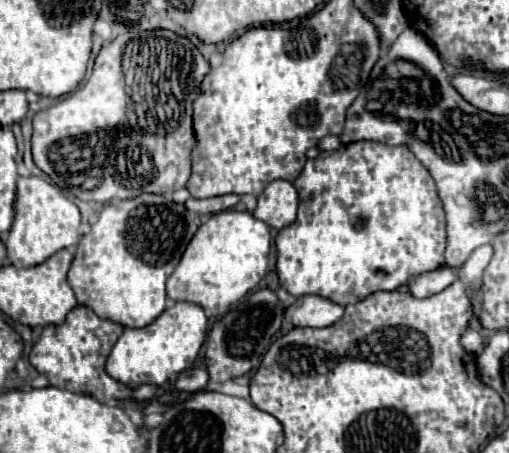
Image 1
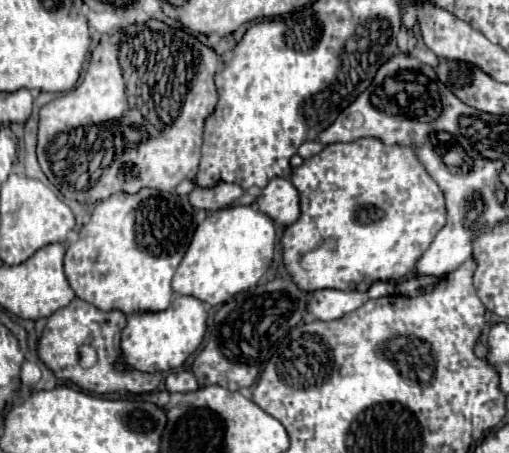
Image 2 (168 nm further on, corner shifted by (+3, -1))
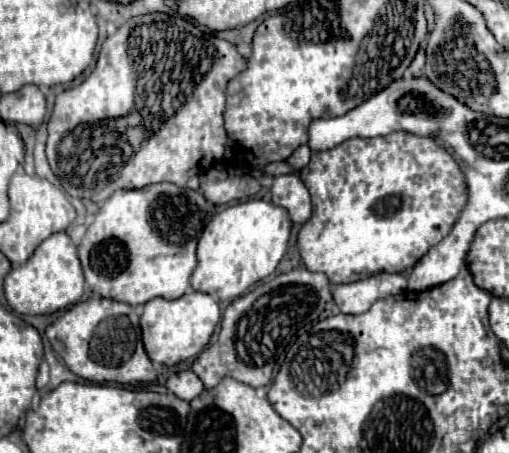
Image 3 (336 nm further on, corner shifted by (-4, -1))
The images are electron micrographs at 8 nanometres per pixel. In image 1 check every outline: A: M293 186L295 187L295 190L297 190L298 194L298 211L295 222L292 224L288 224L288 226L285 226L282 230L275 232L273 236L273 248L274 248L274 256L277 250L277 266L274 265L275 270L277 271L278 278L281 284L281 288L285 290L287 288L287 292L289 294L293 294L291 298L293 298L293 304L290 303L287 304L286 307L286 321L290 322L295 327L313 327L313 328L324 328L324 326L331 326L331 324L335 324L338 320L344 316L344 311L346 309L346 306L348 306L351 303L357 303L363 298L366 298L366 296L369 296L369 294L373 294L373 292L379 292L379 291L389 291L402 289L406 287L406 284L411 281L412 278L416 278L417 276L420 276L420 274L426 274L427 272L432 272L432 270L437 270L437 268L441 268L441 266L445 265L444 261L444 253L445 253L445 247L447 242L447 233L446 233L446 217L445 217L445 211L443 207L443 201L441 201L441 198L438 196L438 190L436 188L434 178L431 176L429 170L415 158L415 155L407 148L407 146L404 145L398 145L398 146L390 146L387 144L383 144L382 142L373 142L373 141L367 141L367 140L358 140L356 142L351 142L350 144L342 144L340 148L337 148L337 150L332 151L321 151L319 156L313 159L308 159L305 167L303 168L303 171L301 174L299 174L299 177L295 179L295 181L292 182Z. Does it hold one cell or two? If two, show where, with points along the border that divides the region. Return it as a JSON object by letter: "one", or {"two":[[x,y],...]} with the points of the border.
{"A":{"two":[[293,299],[303,294],[318,294],[332,298],[345,307]]}}

